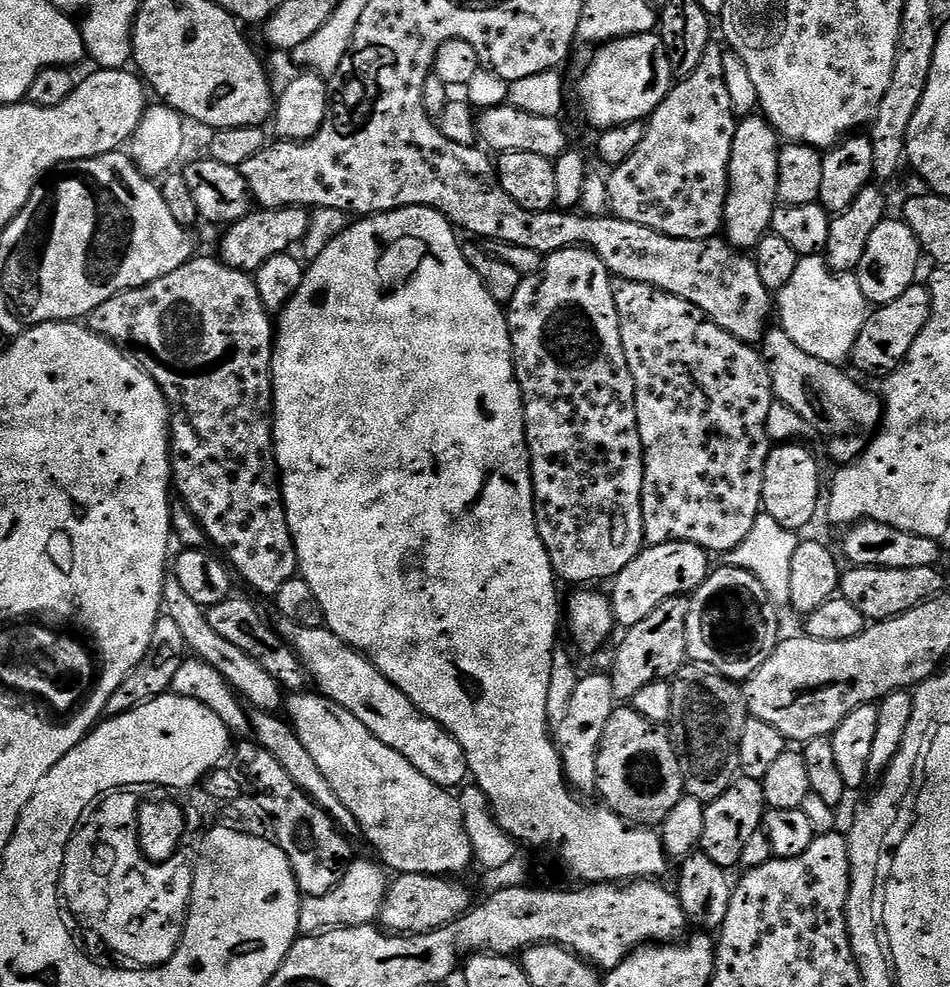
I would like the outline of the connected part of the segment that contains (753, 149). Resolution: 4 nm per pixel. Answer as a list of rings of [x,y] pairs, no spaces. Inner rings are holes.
[[[763,115],[743,117],[736,125],[734,146],[728,167],[728,197],[724,207],[726,239],[737,250],[752,250],[763,236],[769,235],[772,215],[778,206],[778,154],[781,137]]]

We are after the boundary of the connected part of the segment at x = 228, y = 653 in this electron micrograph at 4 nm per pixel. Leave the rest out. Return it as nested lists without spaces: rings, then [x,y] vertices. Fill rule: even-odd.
[[[174,574],[169,575],[164,581],[162,608],[170,618],[174,618],[174,623],[182,629],[182,638],[186,638],[188,651],[193,657],[214,666],[214,670],[218,670],[218,674],[222,674],[224,679],[249,705],[251,705],[250,703],[254,704],[252,706],[255,709],[261,712],[279,713],[281,711],[282,689],[279,682],[270,674],[266,674],[266,670],[262,670],[262,666],[258,666],[258,662],[254,662],[254,658],[250,658],[245,652],[238,650],[238,646],[234,646],[234,642],[226,642],[226,638],[222,638],[222,634],[214,631],[214,626],[210,626],[208,621],[207,611],[201,608],[198,602],[194,602],[194,598],[190,598],[190,594],[186,594],[186,590],[182,590],[182,582],[178,582],[178,578]]]

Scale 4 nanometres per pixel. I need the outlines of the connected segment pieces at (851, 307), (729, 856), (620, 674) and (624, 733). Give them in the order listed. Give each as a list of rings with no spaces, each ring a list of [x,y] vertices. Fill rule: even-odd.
[[[823,255],[802,256],[798,270],[794,270],[790,282],[780,288],[774,304],[778,309],[779,327],[794,338],[797,346],[802,346],[802,350],[814,358],[837,366],[851,357],[854,342],[858,342],[858,334],[870,315],[870,305],[855,275],[833,272]]]
[[[738,778],[716,800],[707,801],[704,810],[706,826],[702,828],[700,848],[714,862],[718,862],[718,866],[732,870],[735,864],[739,865],[743,861],[745,846],[757,839],[764,823],[765,811],[763,783]]]
[[[688,596],[670,598],[662,606],[655,608],[650,614],[650,618],[638,622],[638,626],[629,628],[623,633],[624,641],[617,646],[616,657],[613,658],[612,669],[610,669],[612,685],[614,686],[614,694],[617,701],[631,701],[632,696],[638,694],[644,686],[650,686],[650,682],[658,682],[659,680],[671,681],[685,667],[686,661],[684,659],[688,656],[688,639],[690,639],[688,630],[689,603]]]
[[[618,706],[606,722],[596,755],[596,787],[607,807],[636,826],[660,826],[686,795],[686,764],[663,727],[651,724],[630,706]]]

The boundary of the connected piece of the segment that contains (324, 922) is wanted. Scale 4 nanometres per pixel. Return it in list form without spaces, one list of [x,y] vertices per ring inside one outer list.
[[[375,859],[358,860],[348,866],[338,887],[321,896],[307,897],[301,903],[301,933],[319,934],[334,928],[353,928],[373,923],[379,917],[384,899],[388,896],[389,873]]]

